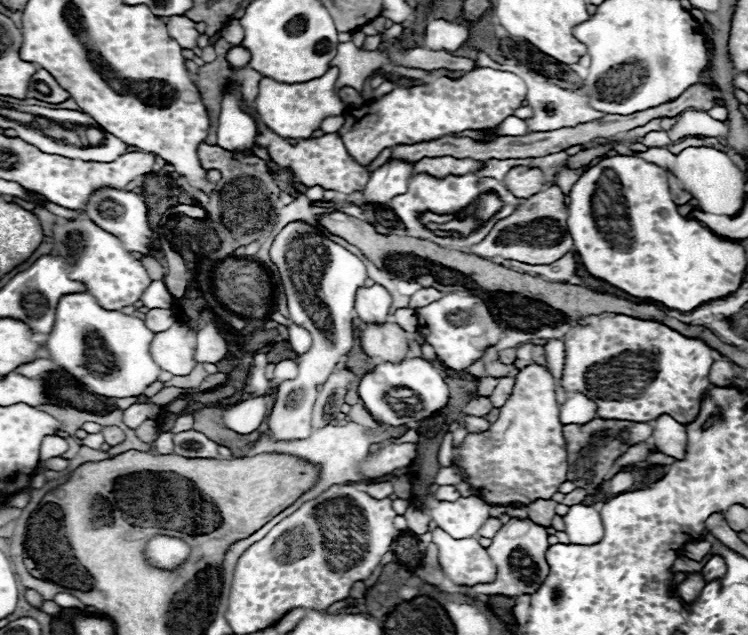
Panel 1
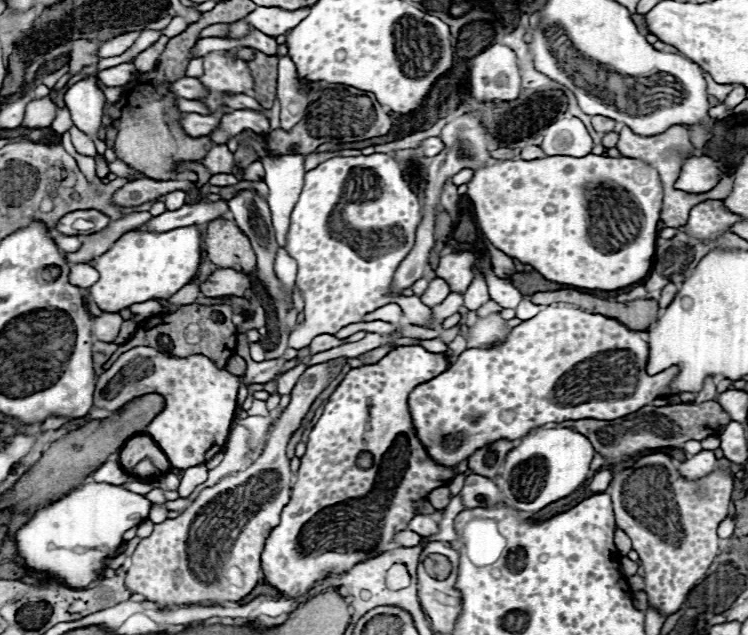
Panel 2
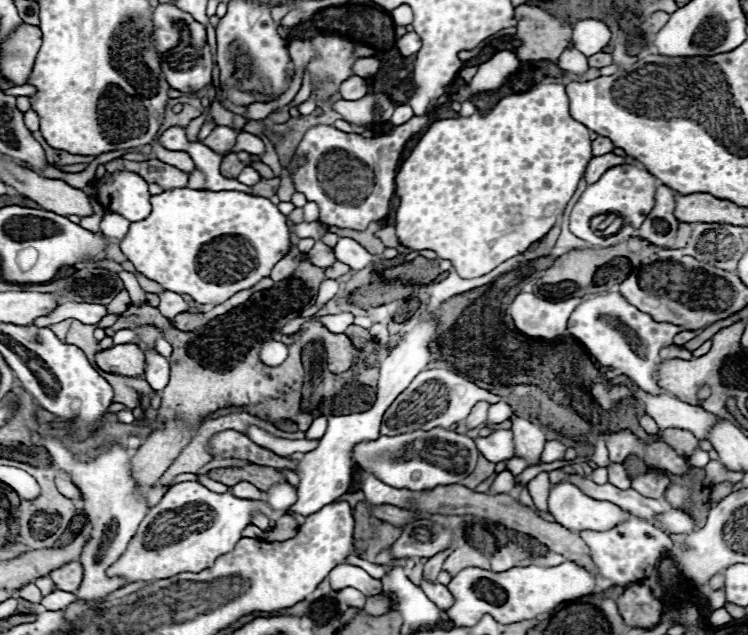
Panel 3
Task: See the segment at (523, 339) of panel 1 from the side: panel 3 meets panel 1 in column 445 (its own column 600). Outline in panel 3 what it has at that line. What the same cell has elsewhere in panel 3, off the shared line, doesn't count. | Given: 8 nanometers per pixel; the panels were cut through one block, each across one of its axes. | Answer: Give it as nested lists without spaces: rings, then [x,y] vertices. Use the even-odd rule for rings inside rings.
[[[608,292],[604,296],[594,296],[582,302],[568,318],[568,332],[588,348],[600,366],[618,368],[630,378],[638,374],[634,380],[638,388],[661,394],[663,391],[656,384],[655,376],[660,348],[672,344],[674,334],[682,332],[682,328],[668,322],[654,322],[648,314],[630,306],[618,292]]]

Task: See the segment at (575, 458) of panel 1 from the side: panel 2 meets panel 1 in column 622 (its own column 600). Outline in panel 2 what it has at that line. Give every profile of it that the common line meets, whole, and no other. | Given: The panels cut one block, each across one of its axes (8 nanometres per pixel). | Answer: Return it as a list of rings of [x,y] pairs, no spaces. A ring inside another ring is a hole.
[[[702,402],[702,404],[670,404],[670,406],[644,406],[634,414],[628,414],[618,420],[566,420],[562,424],[550,424],[550,426],[562,426],[572,428],[592,442],[594,450],[600,452],[604,458],[630,458],[636,452],[648,450],[648,448],[666,448],[674,446],[680,448],[688,440],[704,440],[708,436],[718,436],[724,426],[730,422],[730,416],[722,410],[718,402]]]

